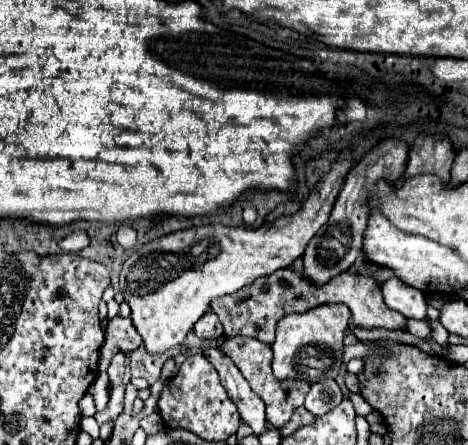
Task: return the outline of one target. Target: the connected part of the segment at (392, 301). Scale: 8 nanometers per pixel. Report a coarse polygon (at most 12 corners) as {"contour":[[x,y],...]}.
{"contour":[[397,277],[381,291],[389,309],[409,319],[427,319],[423,291]]}

